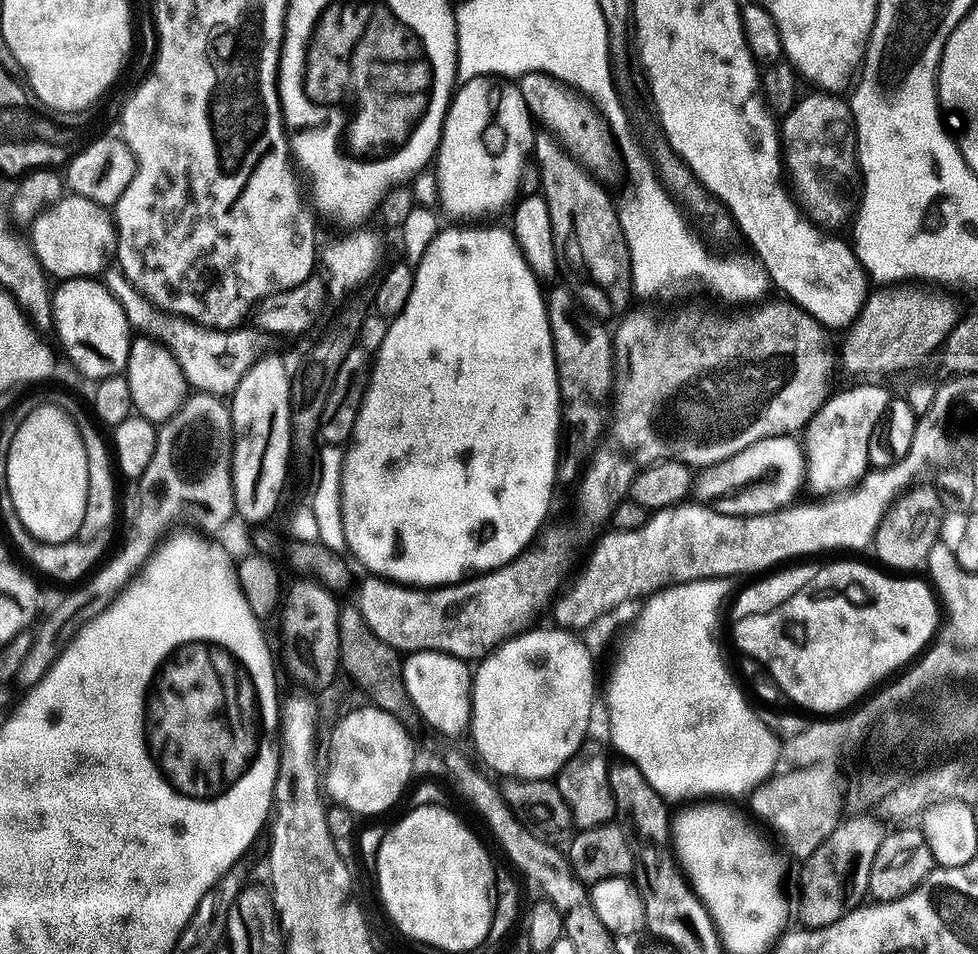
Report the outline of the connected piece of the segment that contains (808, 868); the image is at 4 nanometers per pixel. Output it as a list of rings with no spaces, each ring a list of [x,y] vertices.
[[[849,815],[841,819],[840,825],[803,861],[804,869],[800,872],[800,916],[809,928],[821,928],[830,922],[838,922],[847,912],[859,908],[868,896],[870,882],[870,866],[874,866],[874,854],[878,854],[878,846],[882,846],[882,838],[886,834],[875,815]]]

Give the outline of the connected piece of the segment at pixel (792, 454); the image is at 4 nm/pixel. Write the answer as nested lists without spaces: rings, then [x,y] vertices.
[[[795,435],[765,436],[763,440],[754,442],[745,448],[740,448],[738,454],[734,454],[717,464],[712,464],[708,468],[699,469],[695,473],[690,492],[697,501],[712,502],[712,494],[724,492],[726,488],[730,488],[732,484],[740,484],[748,476],[754,476],[754,474],[760,472],[754,478],[754,486],[756,486],[756,484],[770,484],[770,476],[780,474],[782,480],[784,480],[782,482],[782,498],[768,498],[768,512],[777,512],[780,508],[787,508],[793,503],[793,500],[786,494],[801,491],[806,472],[798,472],[798,466],[806,466],[806,461],[801,441]]]

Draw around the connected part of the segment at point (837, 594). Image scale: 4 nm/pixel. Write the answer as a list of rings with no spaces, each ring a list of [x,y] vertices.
[[[840,560],[837,564],[826,565],[825,568],[820,564],[812,563],[816,562],[800,562],[795,566],[788,566],[783,570],[773,571],[771,574],[757,579],[760,580],[757,584],[750,585],[749,588],[737,598],[736,605],[732,608],[732,640],[746,655],[753,656],[753,658],[756,659],[755,663],[762,666],[764,671],[775,680],[777,688],[780,689],[785,697],[789,696],[794,703],[801,704],[802,707],[806,708],[804,710],[812,714],[814,714],[817,708],[823,708],[825,712],[833,708],[836,714],[840,714],[845,710],[851,709],[853,705],[861,699],[859,696],[862,695],[871,684],[878,683],[883,676],[890,675],[895,668],[898,668],[897,670],[903,669],[905,665],[915,661],[917,657],[929,647],[929,645],[927,645],[928,639],[936,632],[938,600],[934,595],[933,589],[929,587],[923,579],[921,579],[922,581],[903,580],[903,578],[900,577],[903,575],[889,574],[879,567],[876,567],[877,569],[871,568],[870,565],[859,564],[856,560]]]

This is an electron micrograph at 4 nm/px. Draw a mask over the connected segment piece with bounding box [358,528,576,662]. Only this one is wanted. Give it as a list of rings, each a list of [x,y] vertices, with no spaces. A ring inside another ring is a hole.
[[[560,528],[549,534],[544,548],[529,547],[509,564],[493,568],[491,572],[481,572],[465,578],[458,584],[405,586],[372,574],[367,577],[369,580],[360,584],[358,607],[362,618],[366,618],[366,626],[370,626],[370,630],[374,630],[374,634],[378,634],[382,642],[401,654],[445,652],[465,662],[476,662],[500,647],[505,640],[529,631],[537,623],[536,615],[548,603],[551,605],[561,591],[560,583],[563,582],[564,571],[572,560],[572,547],[575,544],[575,538],[566,529]]]

